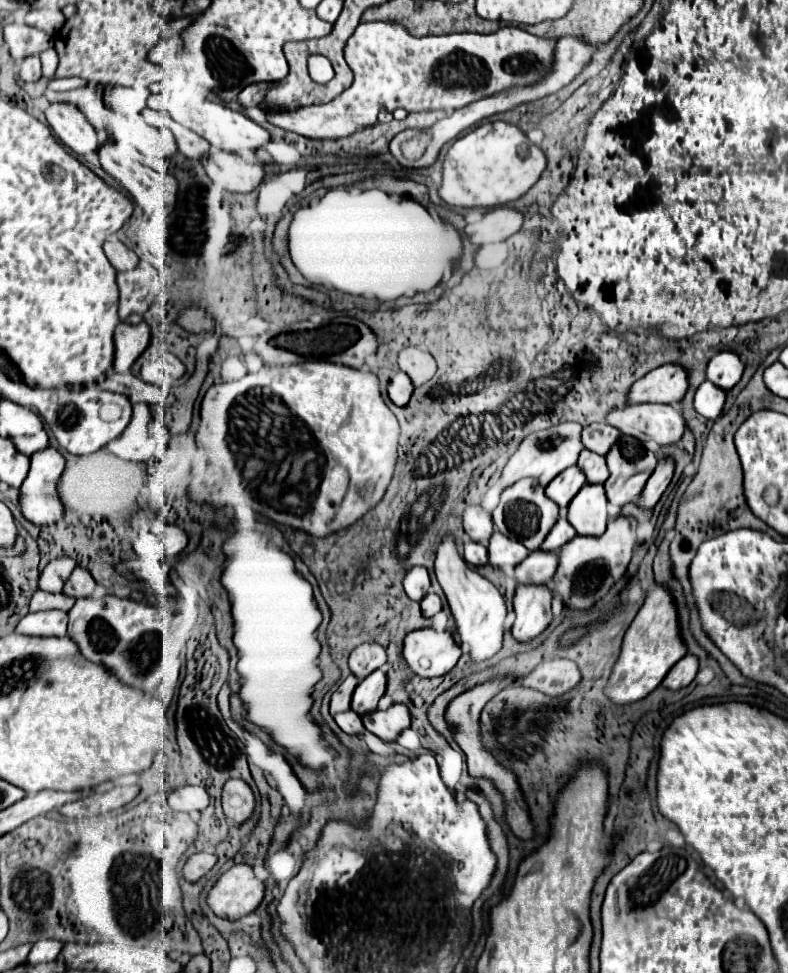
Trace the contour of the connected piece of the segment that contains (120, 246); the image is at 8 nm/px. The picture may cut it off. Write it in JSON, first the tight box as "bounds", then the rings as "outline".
{"bounds":[104,237,138,273],"outline":[[[112,237],[110,241],[104,243],[104,253],[108,257],[108,261],[112,263],[112,267],[122,273],[122,271],[128,271],[128,269],[134,269],[138,265],[138,257],[136,253],[126,247],[124,243],[120,243],[116,237]]]}

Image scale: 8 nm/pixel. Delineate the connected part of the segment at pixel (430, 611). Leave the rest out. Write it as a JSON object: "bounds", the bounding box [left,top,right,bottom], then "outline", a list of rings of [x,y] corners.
{"bounds":[420,593,442,617],"outline":[[[428,593],[428,595],[420,601],[420,605],[422,605],[422,615],[424,615],[424,617],[434,617],[434,615],[442,609],[442,599],[440,599],[436,593]]]}

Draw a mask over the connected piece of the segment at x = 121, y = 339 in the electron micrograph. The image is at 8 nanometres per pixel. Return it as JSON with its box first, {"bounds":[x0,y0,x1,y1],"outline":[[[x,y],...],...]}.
{"bounds":[112,323,150,373],"outline":[[[120,323],[114,331],[114,361],[112,369],[116,373],[128,373],[138,355],[148,347],[150,329],[146,323],[126,325]]]}

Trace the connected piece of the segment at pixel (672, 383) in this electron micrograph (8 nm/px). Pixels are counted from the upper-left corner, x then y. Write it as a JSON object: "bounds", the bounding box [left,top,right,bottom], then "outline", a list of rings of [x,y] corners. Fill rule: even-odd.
{"bounds":[626,365,686,405],"outline":[[[660,365],[630,387],[626,405],[676,403],[684,397],[686,389],[686,371],[680,365]]]}

